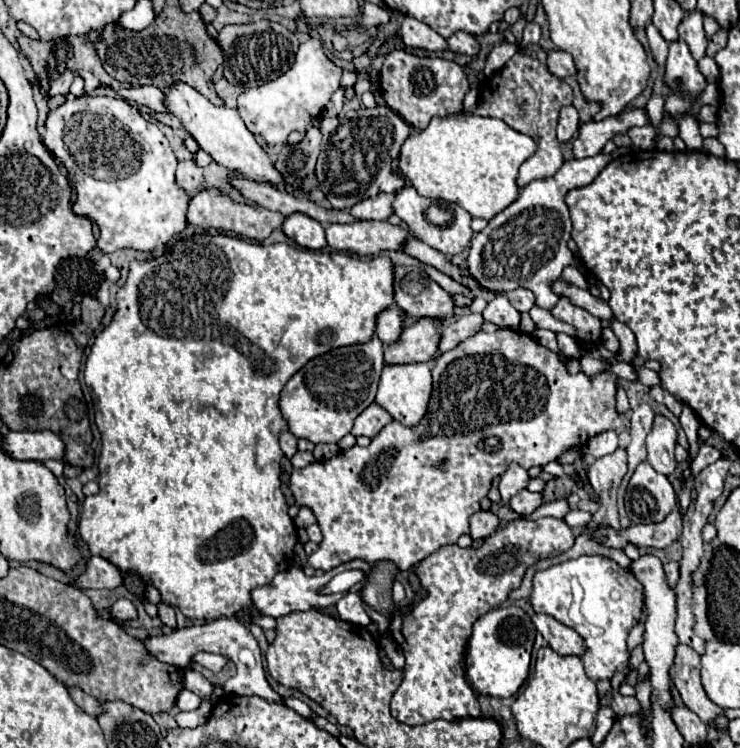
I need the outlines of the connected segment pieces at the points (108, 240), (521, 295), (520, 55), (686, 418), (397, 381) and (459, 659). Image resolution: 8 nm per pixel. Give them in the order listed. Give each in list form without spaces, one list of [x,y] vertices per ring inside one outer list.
[[[83,95],[65,101],[61,107],[49,111],[45,129],[47,131],[43,135],[43,145],[65,165],[75,185],[77,199],[73,203],[73,211],[99,225],[101,233],[97,239],[97,247],[101,251],[113,253],[117,249],[129,247],[141,253],[151,253],[157,247],[169,243],[187,227],[185,207],[189,203],[189,195],[175,181],[177,157],[159,127],[143,119],[133,105],[123,99]]]
[[[513,289],[505,293],[507,299],[513,303],[513,307],[517,307],[517,311],[525,313],[535,305],[535,295],[529,289]]]
[[[517,51],[513,59],[507,61],[507,65],[499,73],[495,73],[491,79],[485,81],[475,115],[497,117],[515,131],[533,137],[537,143],[537,151],[519,167],[517,175],[519,189],[523,189],[527,183],[535,179],[547,179],[555,175],[557,169],[563,165],[561,143],[557,141],[555,127],[557,127],[557,111],[571,101],[573,101],[571,87],[563,79],[555,77],[545,63],[531,59],[523,51]]]
[[[683,407],[683,413],[679,415],[679,421],[681,421],[681,427],[685,429],[687,439],[689,439],[689,445],[691,445],[689,455],[691,455],[691,459],[693,459],[693,455],[695,455],[695,453],[697,453],[697,449],[699,449],[699,443],[697,443],[697,429],[699,429],[699,421],[697,421],[695,413],[693,413],[689,407]]]
[[[413,363],[413,365],[385,365],[377,389],[375,403],[383,407],[395,421],[413,427],[417,425],[423,415],[427,413],[427,405],[431,399],[431,369],[427,363]]]
[[[543,517],[537,521],[509,521],[503,529],[497,529],[493,535],[489,535],[479,549],[461,549],[459,545],[445,545],[421,563],[415,565],[415,573],[421,579],[423,589],[427,591],[427,597],[421,601],[421,607],[417,607],[417,619],[421,619],[421,627],[417,627],[417,635],[403,635],[405,641],[397,641],[405,653],[405,681],[399,685],[399,689],[393,693],[391,699],[391,715],[405,723],[405,725],[423,725],[433,719],[467,719],[467,717],[479,717],[479,701],[475,691],[465,679],[463,671],[463,657],[467,639],[471,637],[473,623],[497,607],[499,603],[507,601],[509,591],[517,589],[521,585],[521,579],[525,571],[535,565],[539,559],[561,555],[563,551],[571,549],[575,543],[575,535],[571,527],[563,519],[555,517]]]

